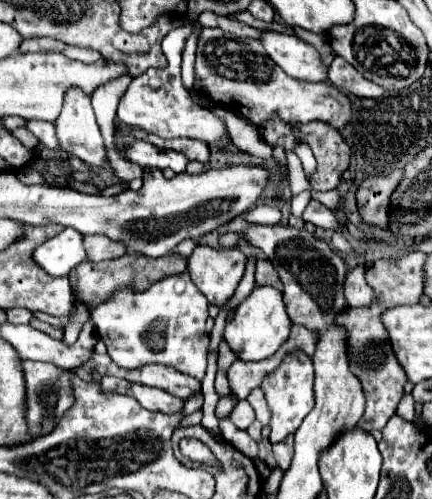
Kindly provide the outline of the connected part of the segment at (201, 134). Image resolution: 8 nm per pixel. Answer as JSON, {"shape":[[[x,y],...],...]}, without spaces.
{"shape":[[[192,21],[188,25],[178,27],[176,31],[170,31],[161,43],[168,67],[166,69],[148,69],[144,75],[134,77],[128,91],[122,95],[118,105],[118,119],[132,127],[142,127],[148,133],[154,133],[162,139],[176,139],[176,137],[188,137],[208,143],[210,147],[216,147],[218,151],[226,151],[230,143],[228,129],[224,121],[214,115],[210,109],[198,105],[190,91],[180,81],[180,61],[182,61],[182,49],[186,37],[192,33]]]}

